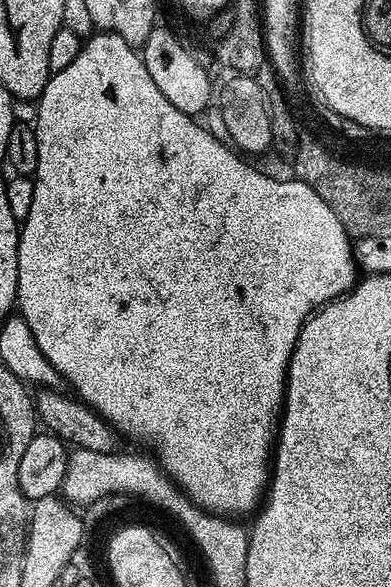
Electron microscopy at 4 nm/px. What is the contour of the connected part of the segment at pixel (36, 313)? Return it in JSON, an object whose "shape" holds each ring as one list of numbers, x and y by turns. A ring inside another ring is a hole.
{"shape":[[95,32,85,39,72,64,63,70,55,70,51,73,48,84,44,88,42,97,37,99,38,119,32,122,38,141,38,163,33,172,34,191,32,192,32,208,28,216,21,219,20,233,18,235,18,297,16,299,16,310,21,318,32,328,32,336,36,336,36,344,44,356,48,356,52,366,60,372,68,387,81,401,85,402,91,410,95,410,101,418,105,418,119,435,127,434,130,438,139,438,142,442,147,442,154,451,153,457,157,459,163,470,170,475,178,489,186,497,190,498,198,506,211,514,221,516,238,516,234,514,246,514,257,511,264,495,268,489,268,483,272,473,272,451,276,445,276,435,280,425,280,415,282,413,282,404,286,396,286,373,290,367,290,357,296,348,296,340,300,336,300,328,306,323,307,318,315,310,326,305,327,302,333,302,335,298,341,298,343,294,350,293,356,285,354,270,356,271,356,259,352,249,351,235,347,234,344,224,320,200,320,196,308,184,297,180,290,182,281,182,278,178,269,178,266,174,261,174,250,161,241,153,232,149,225,141,216,139,212,133,206,130,206,127,197,117,180,112,180,108,175,108,173,104,165,98,164,92,156,88,156,83,152,81,152,76,148,76,148,68,142,62,142,55,135,47,128,45,123,38,115,34,105,32]]}

